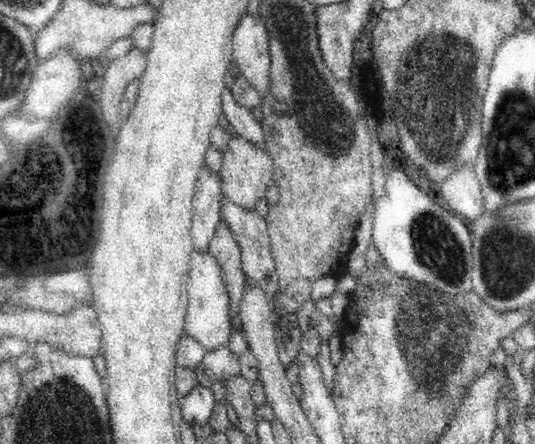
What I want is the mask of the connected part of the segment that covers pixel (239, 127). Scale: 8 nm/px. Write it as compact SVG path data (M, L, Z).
M224 87L221 93L221 108L224 118L228 119L236 136L242 136L254 142L260 148L265 147L261 124L252 116L252 109L238 104L232 90Z

